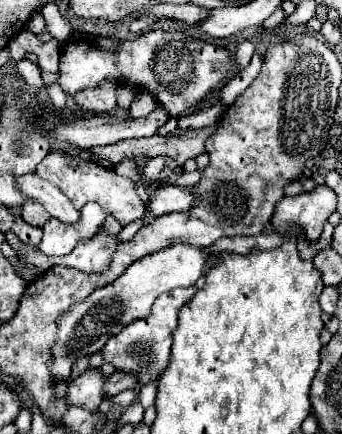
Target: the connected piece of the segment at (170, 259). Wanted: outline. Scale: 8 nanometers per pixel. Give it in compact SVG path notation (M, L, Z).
M174 242L160 252L152 252L150 256L136 260L134 264L130 264L130 268L126 268L126 272L118 280L94 290L84 302L78 302L68 312L64 312L58 318L58 342L54 346L52 364L54 380L68 380L76 356L94 354L102 350L110 336L118 334L130 322L146 318L150 314L154 300L162 292L194 286L196 280L202 276L206 258L206 250L194 248L186 242Z

